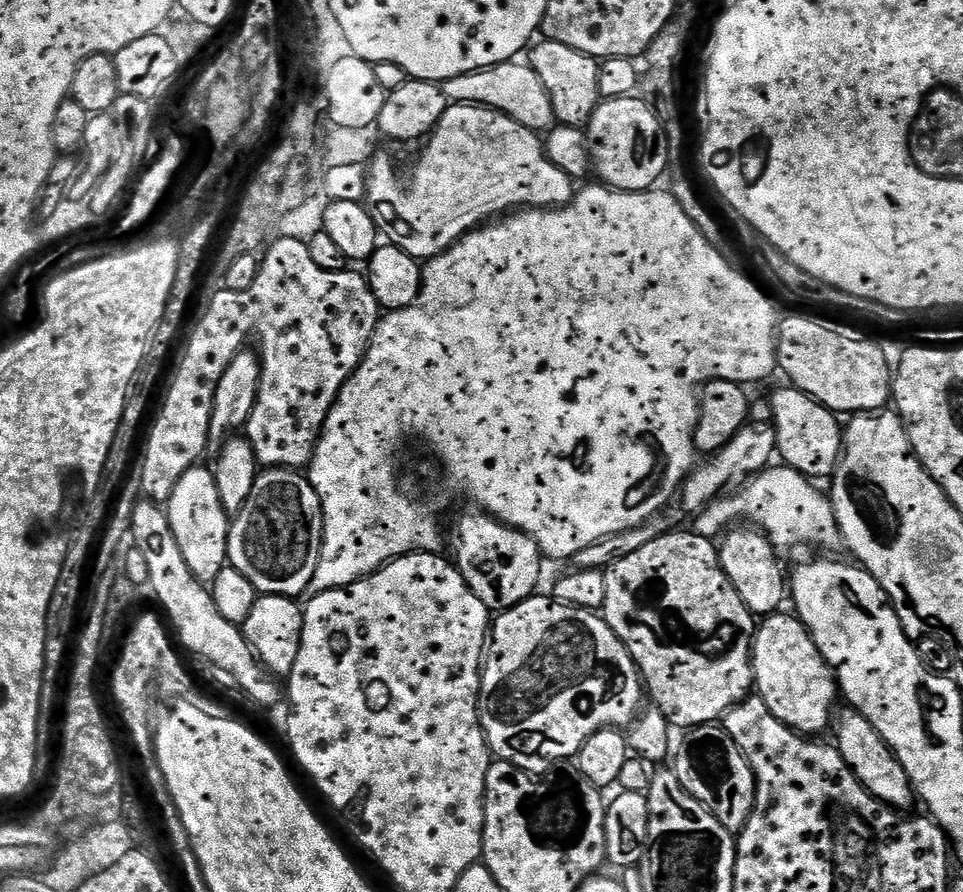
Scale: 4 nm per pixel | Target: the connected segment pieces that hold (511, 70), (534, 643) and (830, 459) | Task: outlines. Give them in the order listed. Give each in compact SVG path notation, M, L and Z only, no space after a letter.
M507 60L505 64L495 64L470 74L458 74L458 78L443 81L442 91L451 103L480 104L484 108L493 108L514 118L514 122L522 122L522 126L537 134L547 133L557 123L546 86L542 86L538 74L534 74L526 62Z
M533 594L529 600L523 600L518 602L518 606L507 608L505 612L499 613L491 621L490 639L486 645L486 659L480 673L480 725L488 743L489 753L497 760L505 760L515 768L521 768L522 771L533 774L543 773L546 766L555 765L552 764L555 760L571 761L584 743L598 730L603 728L627 729L640 715L642 705L645 703L643 700L646 700L646 689L640 679L640 671L637 670L636 663L632 661L631 654L618 638L618 634L610 630L603 615L597 614L591 608L575 608L569 604L563 604L553 600L548 594L540 595Z
M783 387L770 396L774 410L772 423L776 426L776 450L779 459L787 467L798 470L809 478L831 477L844 447L842 424L836 421L839 420L837 413L831 412L829 408L822 406L799 388Z

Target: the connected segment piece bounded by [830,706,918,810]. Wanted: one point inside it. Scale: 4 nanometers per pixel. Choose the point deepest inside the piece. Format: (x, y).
(869, 756)

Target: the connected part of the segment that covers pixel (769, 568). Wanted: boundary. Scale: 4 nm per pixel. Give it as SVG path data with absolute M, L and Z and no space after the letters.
M752 526L733 527L719 541L718 551L720 565L726 578L730 578L734 590L738 590L738 598L742 598L742 602L751 610L753 617L763 618L779 613L783 609L780 607L783 606L784 600L786 604L790 584L786 579L786 568L784 572L783 566L780 565L778 549L768 541L765 533Z

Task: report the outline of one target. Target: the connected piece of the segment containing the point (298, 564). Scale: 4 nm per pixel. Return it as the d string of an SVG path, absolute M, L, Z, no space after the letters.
M265 467L256 477L246 506L231 517L228 564L250 578L257 593L300 598L318 570L323 537L324 511L315 483L291 468Z

